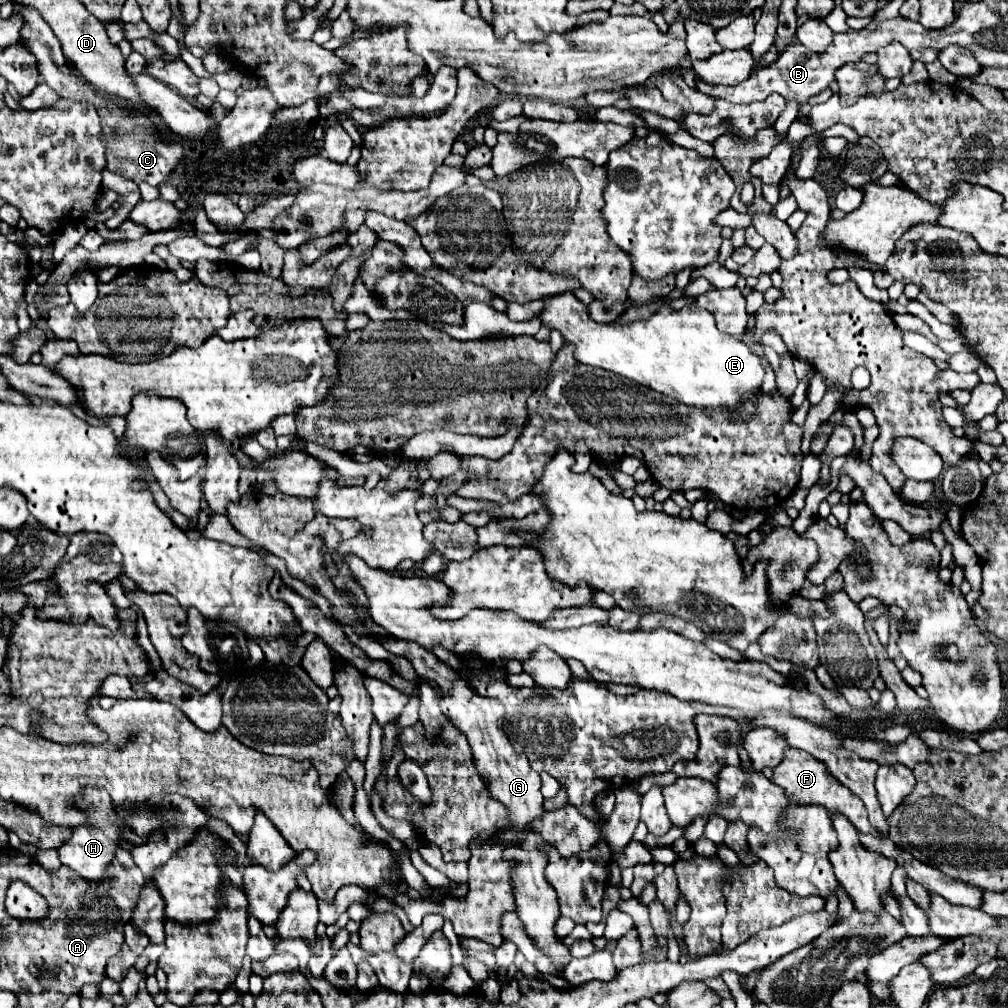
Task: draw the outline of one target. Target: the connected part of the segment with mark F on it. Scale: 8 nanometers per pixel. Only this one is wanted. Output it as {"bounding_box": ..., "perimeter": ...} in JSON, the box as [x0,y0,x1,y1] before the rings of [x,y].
{"bounding_box":[771,748,882,836],"perimeter":[[[789,748],[783,756],[783,764],[779,764],[775,770],[773,770],[773,778],[771,778],[775,784],[779,784],[781,788],[785,788],[787,796],[791,796],[791,800],[795,802],[801,802],[801,804],[819,804],[823,808],[827,808],[830,813],[841,812],[845,814],[851,824],[855,824],[855,828],[863,834],[870,834],[873,836],[882,836],[877,829],[871,826],[865,804],[849,790],[845,788],[843,784],[839,784],[839,780],[835,780],[829,772],[827,772],[827,766],[823,762],[819,762],[817,758],[813,756],[807,756],[807,752],[803,750],[795,750],[795,748]]]}

